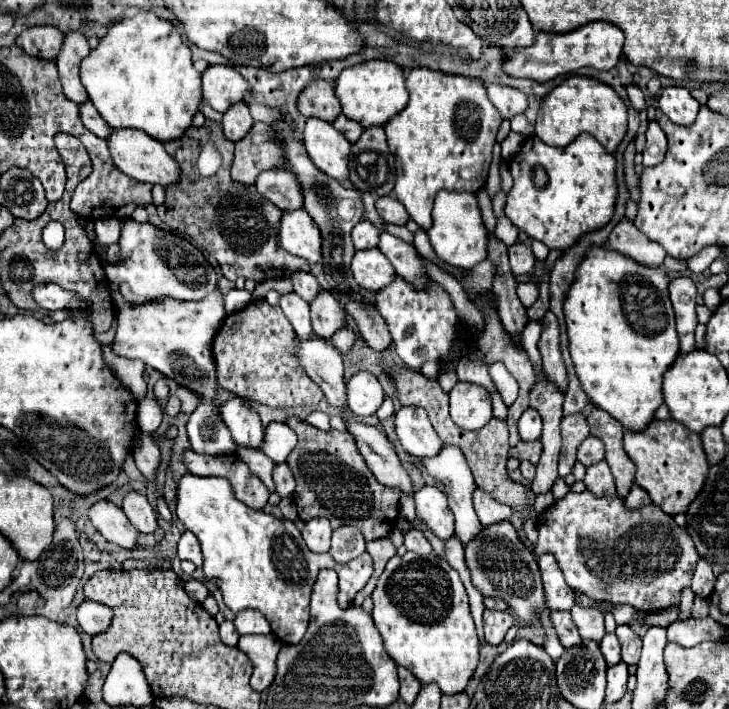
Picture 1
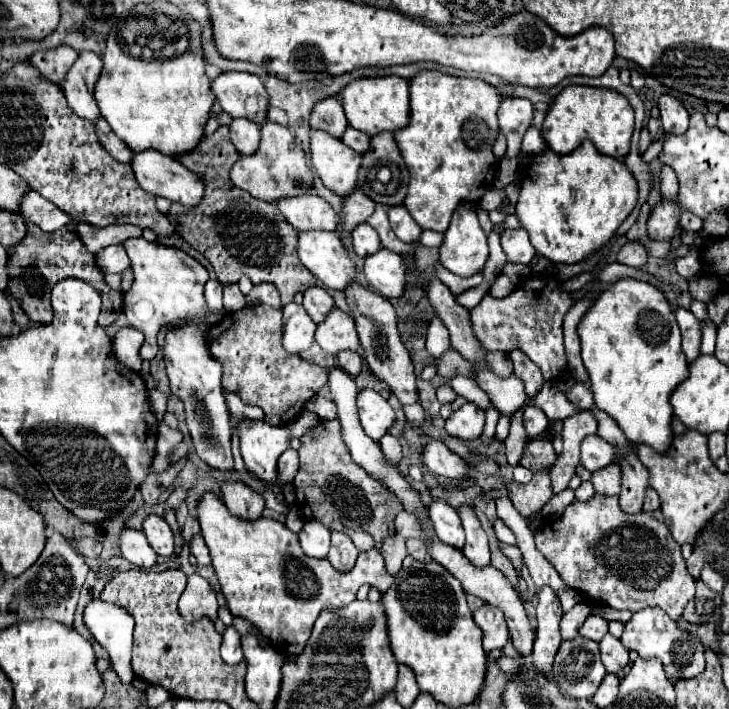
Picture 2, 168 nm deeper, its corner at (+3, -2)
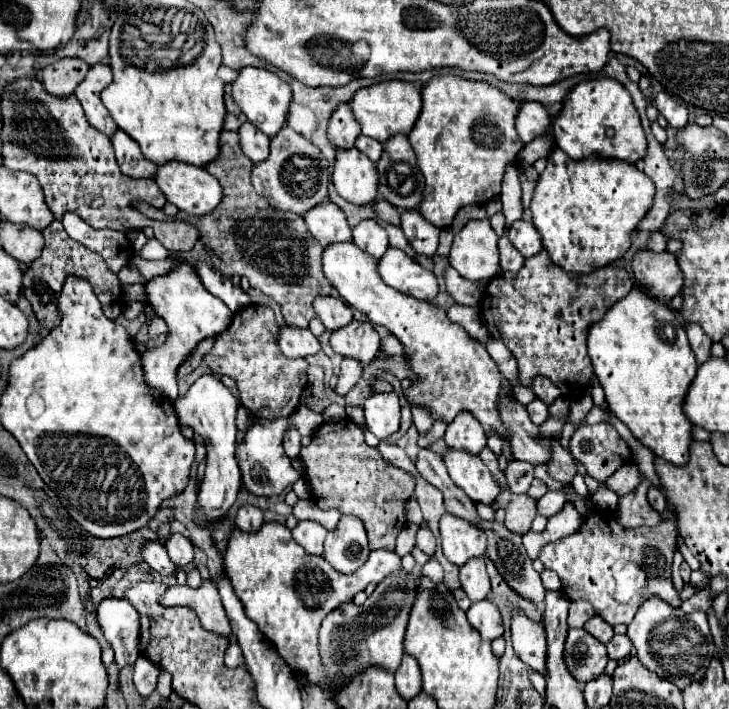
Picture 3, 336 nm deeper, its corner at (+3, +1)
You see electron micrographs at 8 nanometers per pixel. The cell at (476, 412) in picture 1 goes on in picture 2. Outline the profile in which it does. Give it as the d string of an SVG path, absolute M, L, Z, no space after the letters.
M466 402L462 408L454 410L446 420L446 432L462 440L474 440L484 430L484 412L474 402Z

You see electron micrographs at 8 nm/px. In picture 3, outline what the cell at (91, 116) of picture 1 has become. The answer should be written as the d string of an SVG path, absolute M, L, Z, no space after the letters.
M120 129L116 131L116 135L112 137L112 145L116 149L116 159L124 175L134 177L134 179L154 179L156 177L158 165L148 161L142 155L138 143L134 143L134 139L130 139L124 131Z

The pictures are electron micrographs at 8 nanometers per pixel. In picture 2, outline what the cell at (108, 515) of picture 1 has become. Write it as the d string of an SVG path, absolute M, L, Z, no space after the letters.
M124 526L120 530L118 546L120 546L122 556L138 568L150 568L150 566L156 564L156 554L154 554L150 544L146 542L146 536L140 530Z

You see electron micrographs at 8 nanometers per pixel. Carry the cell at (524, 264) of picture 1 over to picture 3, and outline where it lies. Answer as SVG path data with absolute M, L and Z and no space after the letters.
M520 219L520 221L512 223L508 235L510 235L512 245L514 245L526 259L542 251L542 237L540 237L540 233L538 233L538 229L534 227L532 221Z

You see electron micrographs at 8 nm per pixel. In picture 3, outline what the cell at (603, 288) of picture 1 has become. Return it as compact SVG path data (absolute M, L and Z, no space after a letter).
M634 287L610 307L600 323L592 325L588 355L604 387L610 411L656 457L686 465L694 425L684 415L682 403L698 365L686 339L686 329L676 315Z

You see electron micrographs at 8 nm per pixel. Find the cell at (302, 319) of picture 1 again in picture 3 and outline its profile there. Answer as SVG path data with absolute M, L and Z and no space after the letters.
M282 327L280 329L280 349L286 357L310 357L320 351L320 341L310 329L296 329L296 327Z

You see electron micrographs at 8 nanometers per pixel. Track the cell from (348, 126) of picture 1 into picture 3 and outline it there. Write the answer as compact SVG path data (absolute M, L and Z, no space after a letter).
M360 135L360 139L356 141L356 147L358 147L364 155L368 155L372 161L378 161L380 155L382 155L382 149L384 149L384 145L382 145L380 141L374 141L374 139L364 137L364 135Z

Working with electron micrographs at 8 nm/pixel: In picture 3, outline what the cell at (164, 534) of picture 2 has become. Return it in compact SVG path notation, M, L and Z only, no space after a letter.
M172 535L166 543L166 551L168 551L170 559L182 569L194 561L194 547L192 547L190 539L186 539L182 535Z

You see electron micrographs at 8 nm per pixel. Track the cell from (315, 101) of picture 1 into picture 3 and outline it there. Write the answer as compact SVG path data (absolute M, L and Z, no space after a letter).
M344 103L342 107L338 107L338 111L334 111L334 115L330 117L330 125L328 125L330 141L340 149L352 149L360 133L362 133L360 125L352 115L350 105Z

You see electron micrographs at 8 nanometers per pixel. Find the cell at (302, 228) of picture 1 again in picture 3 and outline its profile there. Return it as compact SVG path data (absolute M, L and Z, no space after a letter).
M334 243L334 245L326 247L324 255L322 255L322 265L324 265L326 277L332 281L332 285L338 289L338 293L342 295L342 299L350 307L354 307L360 313L364 313L370 319L370 323L384 325L402 343L404 359L408 361L408 369L414 373L412 385L408 389L404 389L404 397L408 399L410 405L424 407L432 415L434 421L442 419L446 423L452 423L458 413L468 411L468 413L472 413L482 423L482 429L484 429L486 435L498 433L500 437L508 439L508 429L504 427L504 423L500 419L500 399L502 399L502 393L506 397L514 399L514 385L500 373L498 365L488 355L488 351L484 349L482 343L472 339L466 333L464 327L452 323L442 307L432 305L428 301L418 301L414 297L402 295L400 291L394 291L392 287L388 287L380 279L378 259L374 259L366 251L358 249L354 243Z

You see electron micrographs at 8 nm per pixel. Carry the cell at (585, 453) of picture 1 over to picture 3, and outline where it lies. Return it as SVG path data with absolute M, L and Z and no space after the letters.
M608 423L578 427L570 437L568 449L598 483L604 483L624 463L632 461L630 447Z

